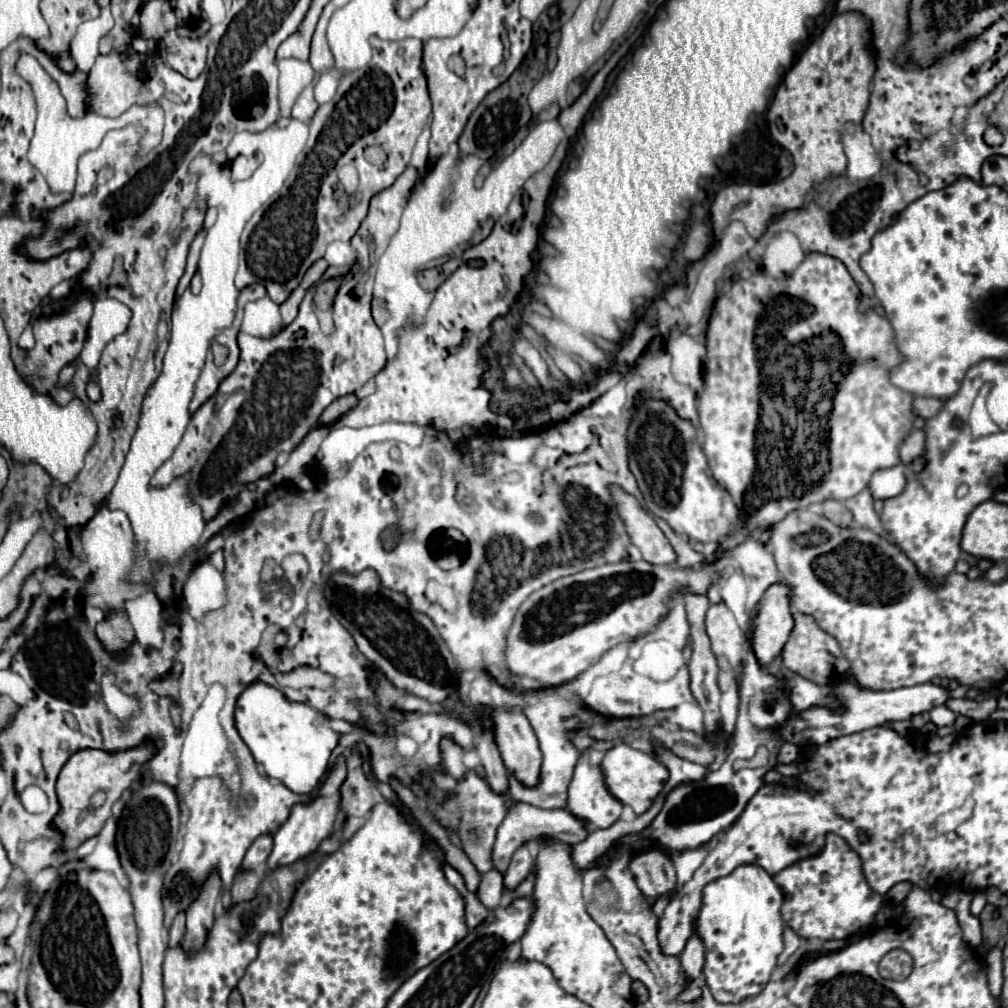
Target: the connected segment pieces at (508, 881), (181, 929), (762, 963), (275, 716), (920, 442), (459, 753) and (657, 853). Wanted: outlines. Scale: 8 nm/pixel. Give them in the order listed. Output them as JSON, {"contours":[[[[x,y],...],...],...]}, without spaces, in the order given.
{"contours":[[[[522,844],[514,856],[512,856],[512,862],[508,866],[508,872],[504,874],[504,894],[512,892],[532,870],[532,864],[534,864],[534,858],[528,850],[528,844]]],[[[178,912],[178,916],[174,918],[174,922],[170,926],[170,942],[168,944],[170,946],[178,946],[182,936],[184,936],[184,932],[186,932],[186,914]]],[[[756,864],[738,866],[728,876],[704,888],[696,932],[706,944],[702,974],[718,1002],[740,1002],[766,986],[770,972],[776,968],[778,954],[782,952],[784,920],[780,908],[782,892],[778,884]]],[[[254,680],[244,688],[236,702],[234,722],[240,738],[250,748],[254,760],[264,766],[270,778],[280,780],[292,792],[308,794],[318,786],[328,770],[328,756],[338,744],[340,734],[324,724],[324,714],[318,710],[288,700],[280,690]]],[[[912,430],[900,444],[900,460],[908,464],[910,460],[916,460],[924,454],[926,446],[926,434],[922,430]]],[[[442,738],[440,740],[440,754],[442,754],[442,770],[446,774],[450,774],[450,778],[454,778],[456,782],[462,782],[468,774],[468,768],[464,766],[464,750],[462,746],[458,746],[452,738]]],[[[652,848],[630,858],[630,870],[644,896],[656,900],[676,886],[676,872],[668,852]]]]}

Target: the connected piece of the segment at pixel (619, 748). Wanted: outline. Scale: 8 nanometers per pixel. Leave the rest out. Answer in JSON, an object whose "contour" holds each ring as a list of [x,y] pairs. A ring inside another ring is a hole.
{"contour":[[[624,742],[612,746],[612,748],[606,752],[606,756],[604,756],[604,760],[602,760],[602,770],[604,770],[606,784],[608,784],[610,792],[612,792],[622,804],[632,806],[632,810],[634,810],[636,814],[642,814],[642,812],[646,812],[646,810],[652,806],[654,798],[660,794],[660,790],[664,788],[664,784],[666,784],[666,780],[668,780],[668,776],[670,776],[670,774],[668,774],[668,768],[666,768],[660,760],[656,760],[654,756],[648,756],[648,754],[644,754],[644,752],[628,746],[628,744],[624,744]]]}

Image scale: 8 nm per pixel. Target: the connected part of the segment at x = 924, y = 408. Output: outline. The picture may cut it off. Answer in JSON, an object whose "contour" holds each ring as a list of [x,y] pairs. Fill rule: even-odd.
{"contour":[[[914,398],[912,404],[912,412],[914,416],[922,416],[922,418],[930,418],[938,412],[938,408],[942,408],[942,400],[938,398]]]}

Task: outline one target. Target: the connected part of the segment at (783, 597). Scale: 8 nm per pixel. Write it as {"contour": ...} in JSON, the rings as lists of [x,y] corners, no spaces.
{"contour":[[[776,582],[764,592],[758,614],[750,620],[752,648],[762,666],[772,662],[782,652],[792,626],[790,586],[786,582]]]}

